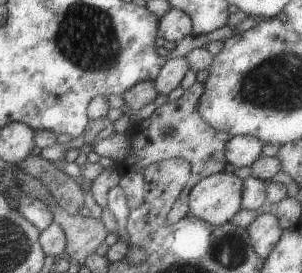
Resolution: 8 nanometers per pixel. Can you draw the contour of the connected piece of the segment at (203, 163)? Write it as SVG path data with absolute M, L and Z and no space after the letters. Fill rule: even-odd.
M195 82L184 91L178 101L168 101L156 108L149 118L140 120L134 125L129 135L130 152L114 164L119 175L121 175L119 186L125 191L130 210L137 209L145 201L143 170L155 162L171 158L183 158L191 164L189 179L168 213L168 221L171 224L177 223L190 214L188 197L191 188L195 187L195 184L203 178L223 171L227 164L225 144L231 137L228 133L217 131L201 117L198 105L203 90L204 84Z

